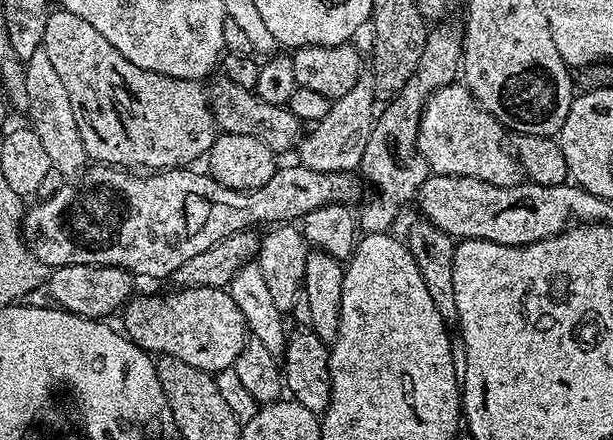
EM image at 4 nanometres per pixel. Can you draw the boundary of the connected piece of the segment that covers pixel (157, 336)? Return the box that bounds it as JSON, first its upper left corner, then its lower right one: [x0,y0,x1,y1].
[123,287,251,373]

